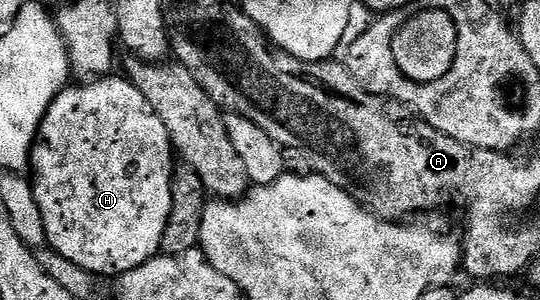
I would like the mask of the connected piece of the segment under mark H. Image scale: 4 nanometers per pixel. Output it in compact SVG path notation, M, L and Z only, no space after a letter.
M109 74L92 78L87 82L76 82L80 84L74 85L75 83L73 83L71 86L61 88L40 122L36 143L32 146L30 161L30 183L34 190L34 198L38 202L38 210L42 210L42 222L46 226L48 235L47 247L62 254L62 258L70 258L70 262L74 262L74 266L82 266L82 270L91 272L97 278L103 278L103 276L118 278L123 272L134 270L157 255L160 252L162 234L166 230L166 218L170 218L172 209L170 182L174 167L174 149L170 142L170 134L166 130L166 126L162 126L162 118L158 118L158 114L154 114L154 106L150 106L150 102L146 102L146 98L142 98L142 90L135 88L132 81L123 75L120 75L121 77L116 75Z

